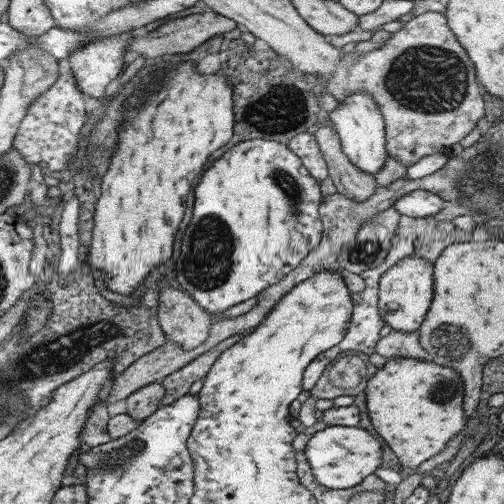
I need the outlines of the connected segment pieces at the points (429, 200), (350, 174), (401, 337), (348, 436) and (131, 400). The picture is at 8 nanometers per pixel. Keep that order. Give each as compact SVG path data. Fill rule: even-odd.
M413 190L407 192L392 203L392 206L399 211L400 215L423 218L441 212L445 200L439 195L430 193L426 190Z
M319 127L313 136L327 163L328 176L337 193L345 195L353 202L360 202L373 194L373 190L378 186L375 179L371 174L363 174L349 162L349 158L341 150L338 134L333 128Z
M390 330L385 337L380 337L375 342L373 352L386 359L394 358L393 356L405 356L404 358L429 361L427 351L423 350L419 344L417 331L405 333Z
M350 426L325 427L319 432L315 432L307 440L303 454L311 474L317 483L331 489L346 489L359 484L369 474L377 470L381 464L381 446L379 442L365 432L363 428L353 428Z
M159 381L149 383L126 396L126 406L123 411L139 424L160 407L163 396L165 396L165 389Z

